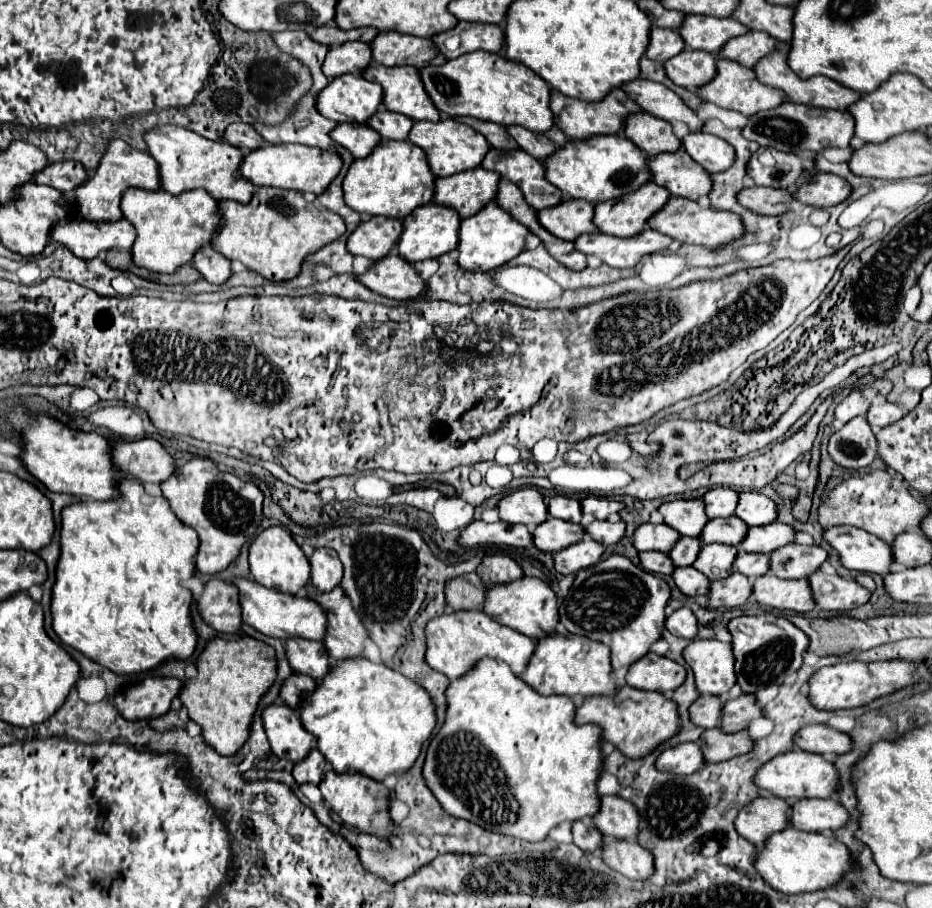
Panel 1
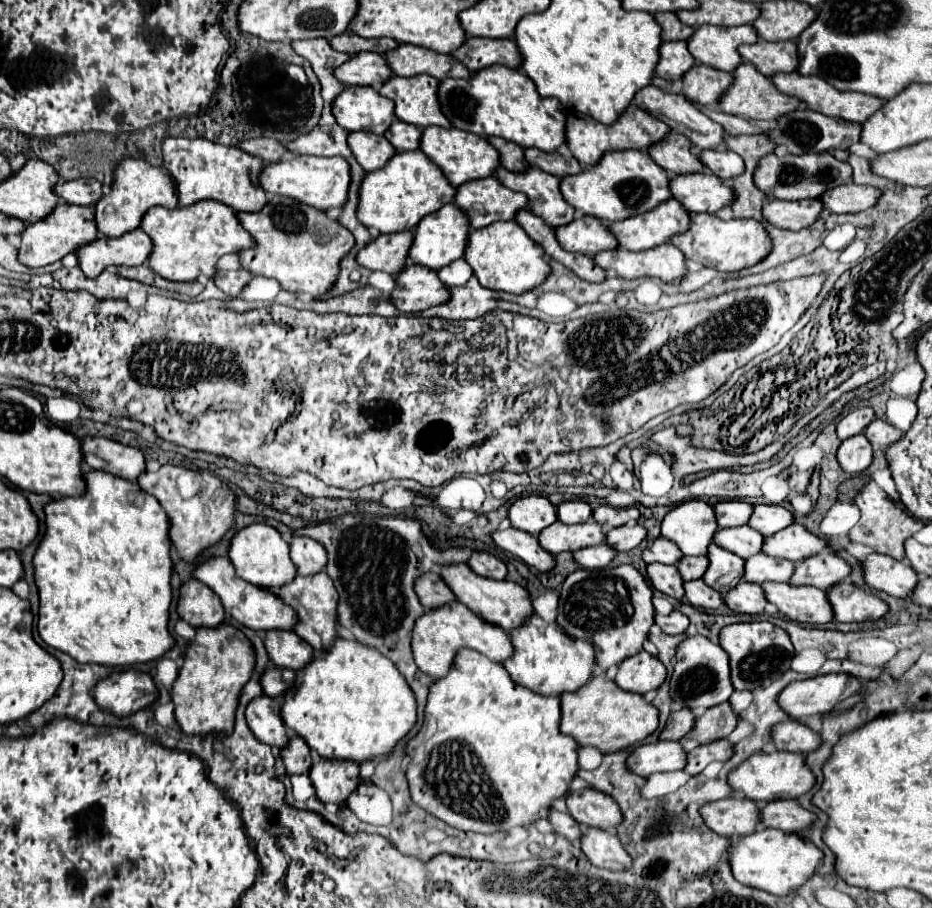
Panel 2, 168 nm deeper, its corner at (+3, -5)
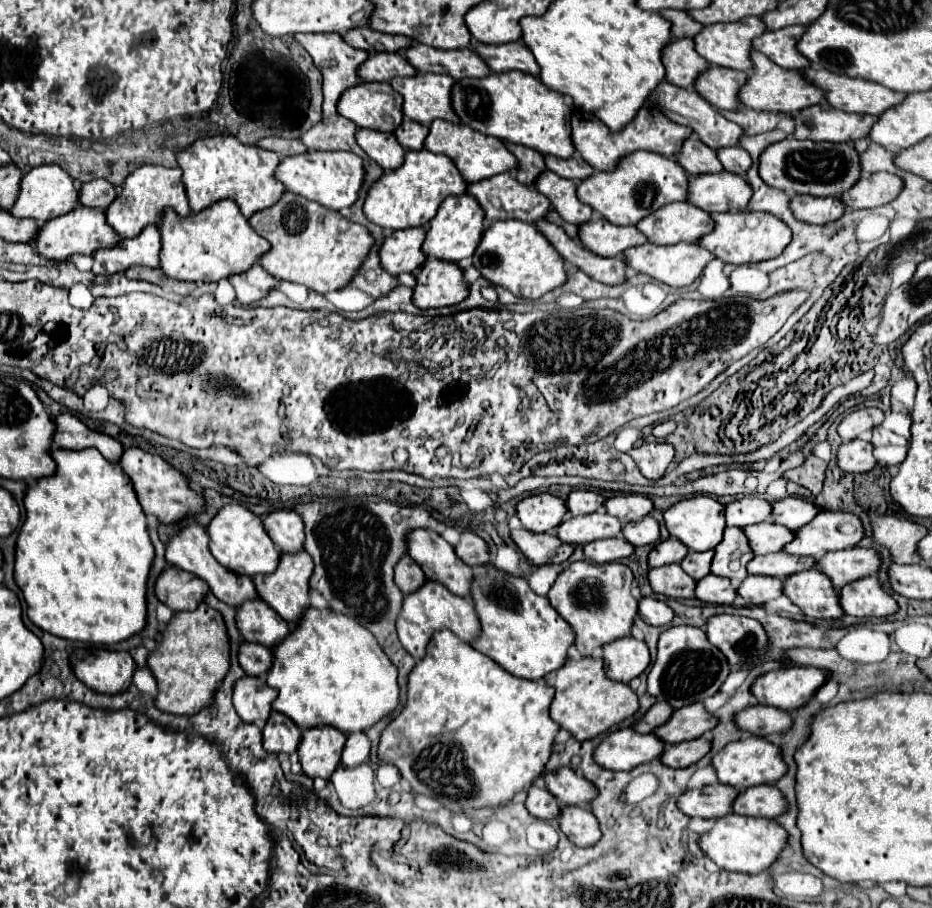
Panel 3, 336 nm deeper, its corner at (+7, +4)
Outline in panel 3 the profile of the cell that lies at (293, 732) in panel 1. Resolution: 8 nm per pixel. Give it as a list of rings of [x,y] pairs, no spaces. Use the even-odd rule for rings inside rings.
[[[243,676],[233,686],[233,706],[239,718],[245,722],[265,722],[275,696],[277,690],[267,686],[263,676]]]

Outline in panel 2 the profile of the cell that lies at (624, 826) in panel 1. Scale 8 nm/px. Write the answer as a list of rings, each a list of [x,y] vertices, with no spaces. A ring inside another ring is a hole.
[[[597,789],[571,791],[567,795],[567,807],[573,819],[583,827],[615,831],[623,819],[615,799]]]

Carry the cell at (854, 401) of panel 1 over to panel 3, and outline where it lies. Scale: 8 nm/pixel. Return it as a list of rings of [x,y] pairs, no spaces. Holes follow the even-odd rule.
[[[863,408],[863,410],[847,414],[843,422],[839,424],[837,432],[843,438],[843,442],[855,440],[855,438],[870,442],[871,430],[881,426],[881,422],[883,422],[883,412],[879,408]]]

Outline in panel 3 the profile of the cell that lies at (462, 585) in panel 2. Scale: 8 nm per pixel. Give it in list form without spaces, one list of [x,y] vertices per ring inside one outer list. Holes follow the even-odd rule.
[[[411,530],[409,556],[421,566],[427,580],[445,584],[453,594],[469,596],[471,568],[455,556],[455,550],[433,530]]]

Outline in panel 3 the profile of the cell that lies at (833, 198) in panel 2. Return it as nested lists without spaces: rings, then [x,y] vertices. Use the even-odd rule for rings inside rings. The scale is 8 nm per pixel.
[[[877,172],[863,176],[853,188],[841,194],[841,202],[849,210],[857,208],[877,208],[901,194],[903,190],[903,180],[895,174],[889,172]]]

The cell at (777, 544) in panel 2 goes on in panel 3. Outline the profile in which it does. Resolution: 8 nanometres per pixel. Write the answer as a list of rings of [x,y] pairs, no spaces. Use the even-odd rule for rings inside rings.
[[[825,510],[795,532],[795,540],[785,546],[785,552],[793,556],[821,558],[827,552],[857,546],[863,536],[863,522],[855,514],[843,510]]]

